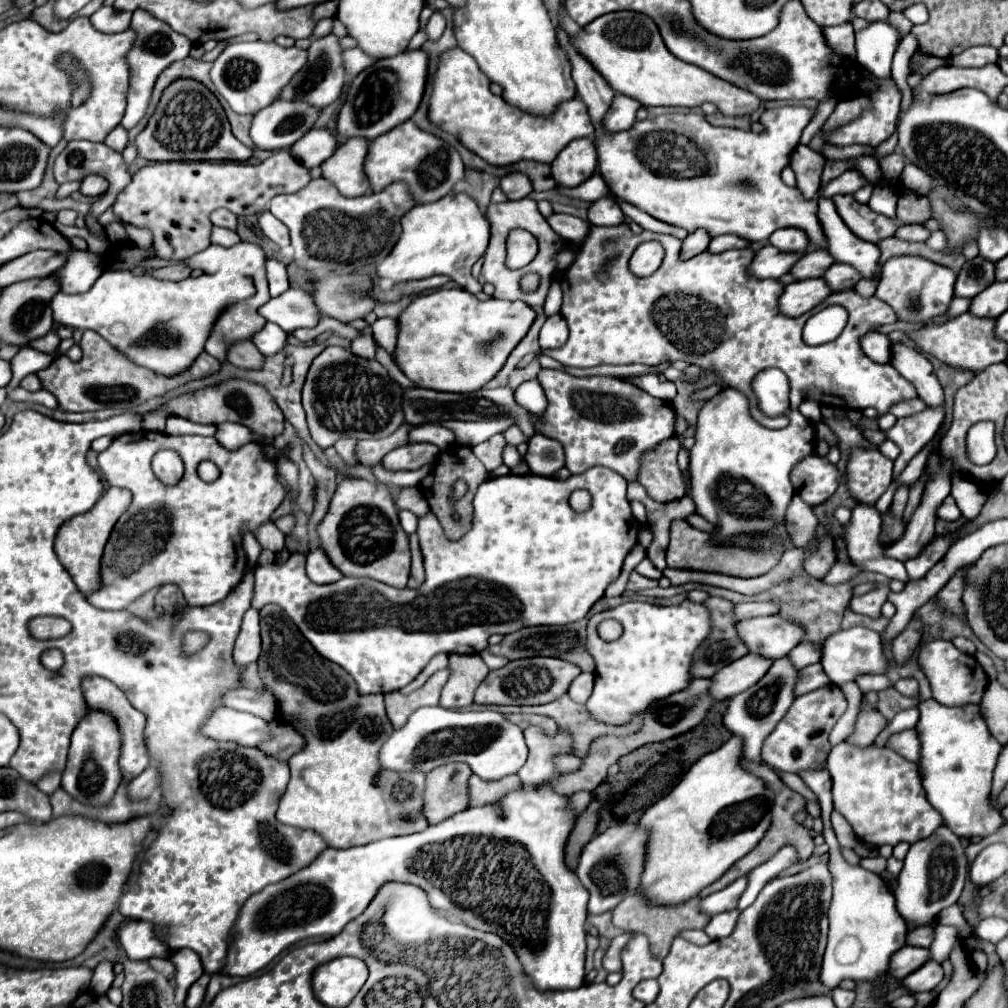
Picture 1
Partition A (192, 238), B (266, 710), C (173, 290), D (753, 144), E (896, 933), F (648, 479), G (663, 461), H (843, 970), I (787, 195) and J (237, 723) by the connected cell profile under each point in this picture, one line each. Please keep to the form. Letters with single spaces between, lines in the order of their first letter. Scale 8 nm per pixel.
A
B
C
D I
E H
F G
J

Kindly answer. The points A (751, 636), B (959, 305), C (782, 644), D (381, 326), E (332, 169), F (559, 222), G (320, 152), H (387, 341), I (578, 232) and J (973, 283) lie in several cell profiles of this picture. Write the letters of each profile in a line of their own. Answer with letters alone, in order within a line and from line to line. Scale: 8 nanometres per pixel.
A C
B
D H
E
F I
G
J

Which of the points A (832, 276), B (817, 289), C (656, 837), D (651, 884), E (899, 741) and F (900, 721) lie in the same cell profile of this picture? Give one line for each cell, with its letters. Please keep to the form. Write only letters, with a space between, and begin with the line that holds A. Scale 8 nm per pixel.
A
B
C D
E
F

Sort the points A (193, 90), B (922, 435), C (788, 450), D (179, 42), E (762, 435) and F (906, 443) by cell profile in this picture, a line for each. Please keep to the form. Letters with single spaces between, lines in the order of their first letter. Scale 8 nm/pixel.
A
B F
C E
D

